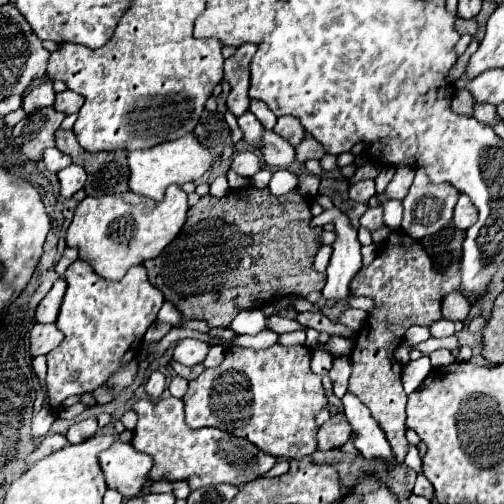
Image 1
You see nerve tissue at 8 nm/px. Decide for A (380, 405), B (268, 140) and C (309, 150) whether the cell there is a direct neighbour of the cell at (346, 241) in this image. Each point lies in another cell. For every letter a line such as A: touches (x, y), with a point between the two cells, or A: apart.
A: touches (352, 279)
B: apart
C: apart

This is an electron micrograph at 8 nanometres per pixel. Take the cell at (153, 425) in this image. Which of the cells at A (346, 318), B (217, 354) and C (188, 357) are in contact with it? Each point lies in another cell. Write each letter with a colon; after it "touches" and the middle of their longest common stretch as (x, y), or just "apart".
A: apart
B: apart
C: apart

